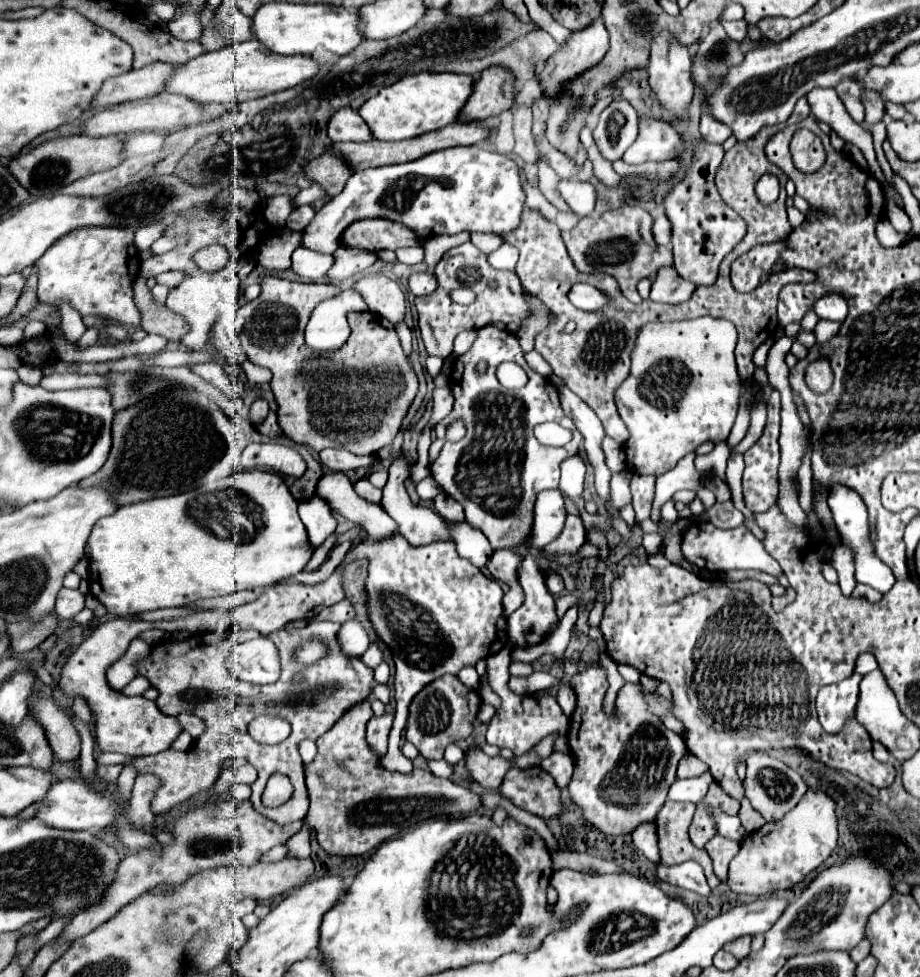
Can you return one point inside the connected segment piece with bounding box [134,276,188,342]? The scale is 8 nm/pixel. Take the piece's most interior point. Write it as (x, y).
(156, 319)

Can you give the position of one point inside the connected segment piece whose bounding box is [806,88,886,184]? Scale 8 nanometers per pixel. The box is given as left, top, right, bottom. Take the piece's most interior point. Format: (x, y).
(824, 102)

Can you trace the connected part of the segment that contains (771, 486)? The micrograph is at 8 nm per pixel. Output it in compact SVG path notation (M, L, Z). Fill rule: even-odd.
M772 398L772 406L768 408L768 422L758 438L758 442L744 454L744 502L752 512L766 512L776 502L776 474L780 464L780 446L778 446L778 434L780 434L780 398Z

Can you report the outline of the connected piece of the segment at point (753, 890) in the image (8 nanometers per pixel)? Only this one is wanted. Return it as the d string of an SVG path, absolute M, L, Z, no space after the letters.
M808 790L792 812L788 812L780 822L764 824L760 832L748 834L740 842L740 850L730 862L728 886L734 894L764 896L776 890L786 890L802 882L810 872L814 872L836 848L838 828L834 800L820 792Z

